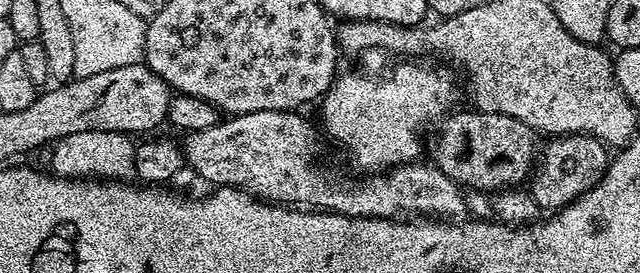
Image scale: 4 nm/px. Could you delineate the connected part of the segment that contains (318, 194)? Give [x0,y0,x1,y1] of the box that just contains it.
[181,109,469,219]

